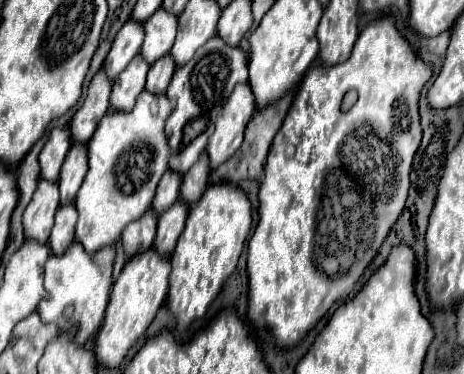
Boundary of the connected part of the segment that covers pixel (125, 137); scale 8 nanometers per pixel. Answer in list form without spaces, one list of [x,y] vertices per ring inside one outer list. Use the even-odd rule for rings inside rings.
[[[143,90],[137,98],[137,104],[131,112],[115,112],[109,110],[103,120],[99,122],[95,134],[87,142],[89,150],[89,172],[83,180],[83,186],[79,188],[75,198],[75,208],[79,212],[75,228],[75,239],[83,244],[85,252],[99,252],[99,248],[111,246],[119,240],[123,228],[137,220],[153,202],[157,184],[161,176],[167,172],[167,160],[169,160],[169,148],[167,138],[163,134],[167,116],[171,114],[171,100],[167,100],[165,94],[151,94]],[[141,144],[147,144],[153,148],[153,164],[147,170],[147,176],[143,182],[123,182],[119,186],[115,176],[115,164],[119,158],[131,148],[137,148]]]

